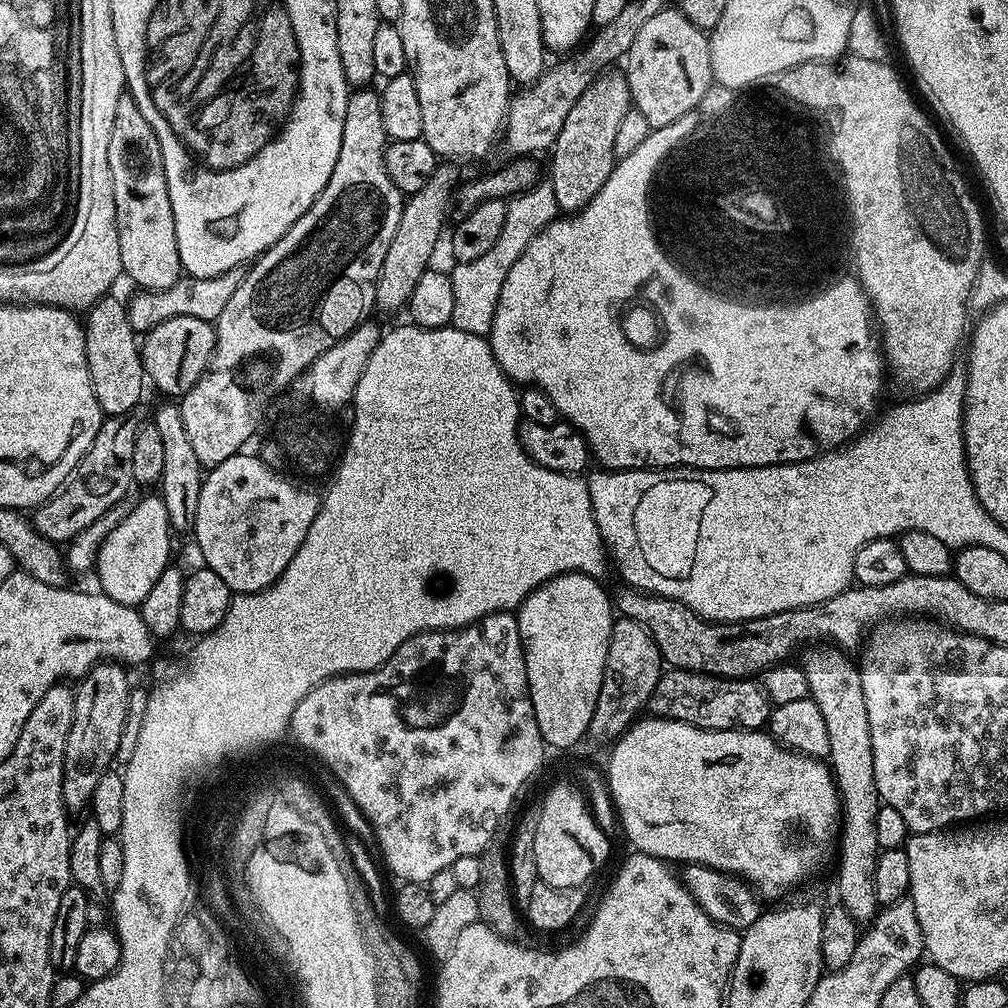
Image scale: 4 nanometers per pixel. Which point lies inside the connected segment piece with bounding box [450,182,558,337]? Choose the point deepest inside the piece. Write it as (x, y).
(477, 285)

